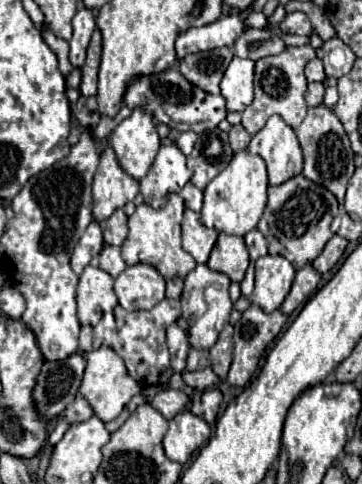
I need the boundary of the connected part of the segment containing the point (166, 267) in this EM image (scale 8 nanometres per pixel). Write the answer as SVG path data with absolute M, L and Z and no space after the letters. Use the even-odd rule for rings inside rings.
M169 194L169 200L163 208L155 210L149 204L137 206L135 214L129 216L129 234L123 242L123 258L127 266L145 262L155 266L163 278L173 278L173 274L181 274L183 278L193 270L195 260L189 252L181 248L181 220L183 220L183 198L179 194Z

